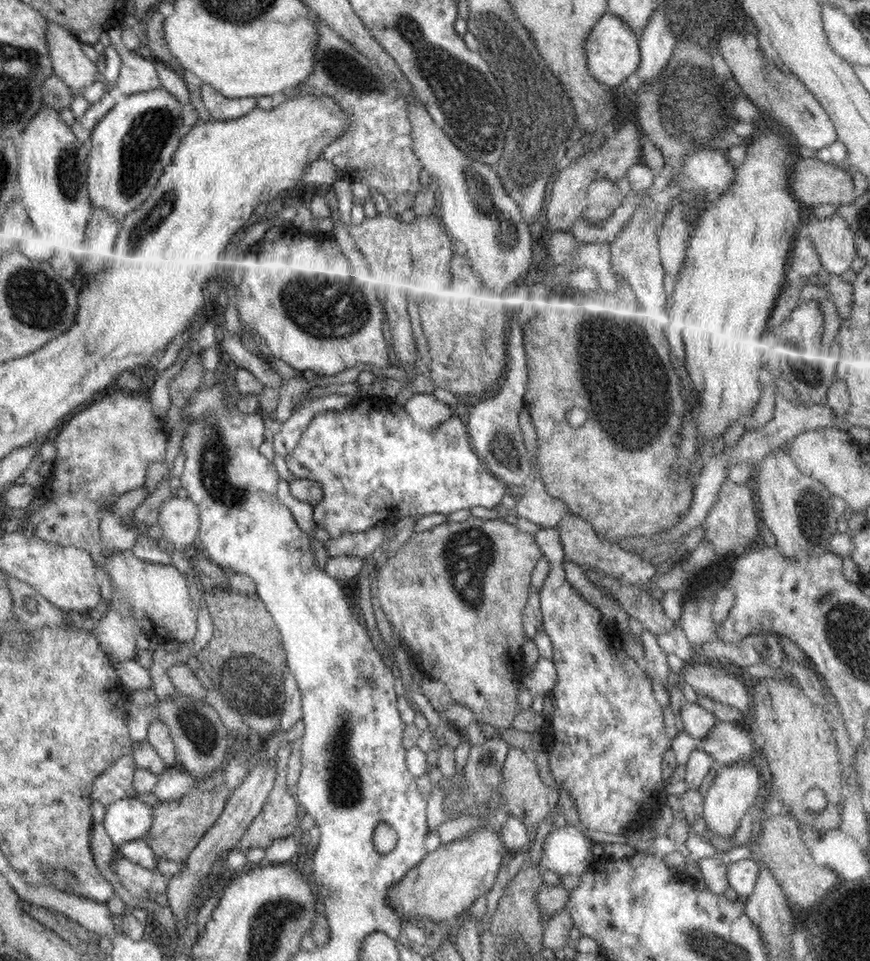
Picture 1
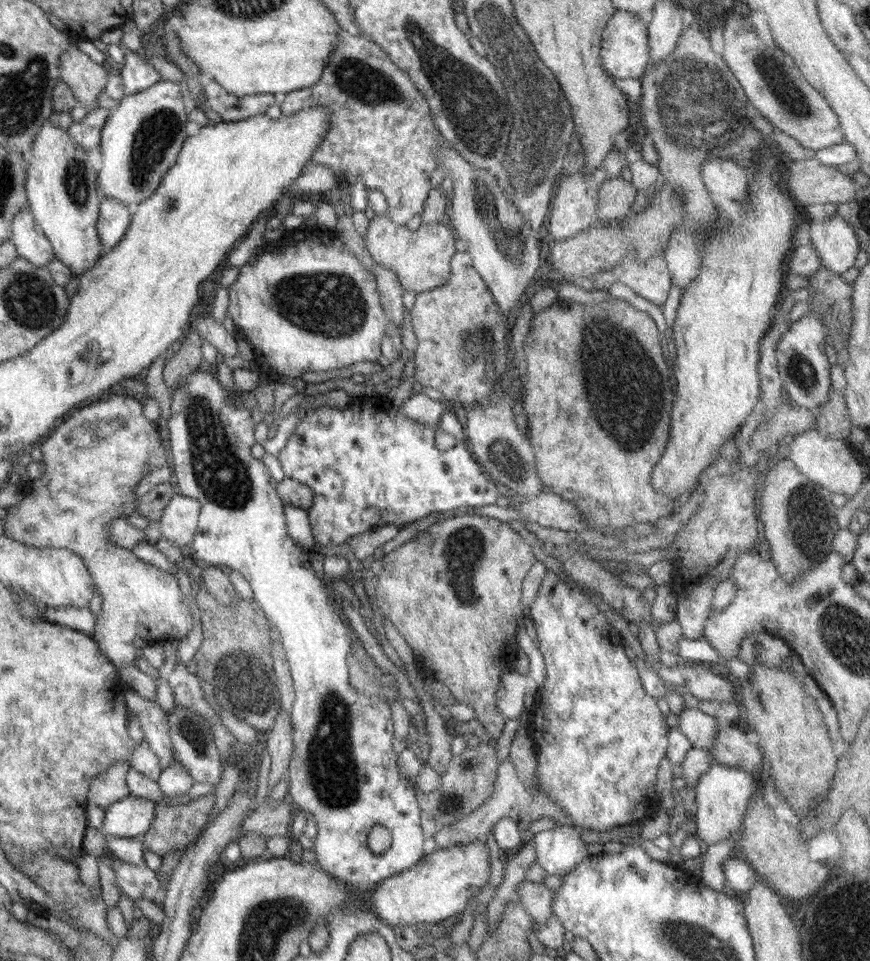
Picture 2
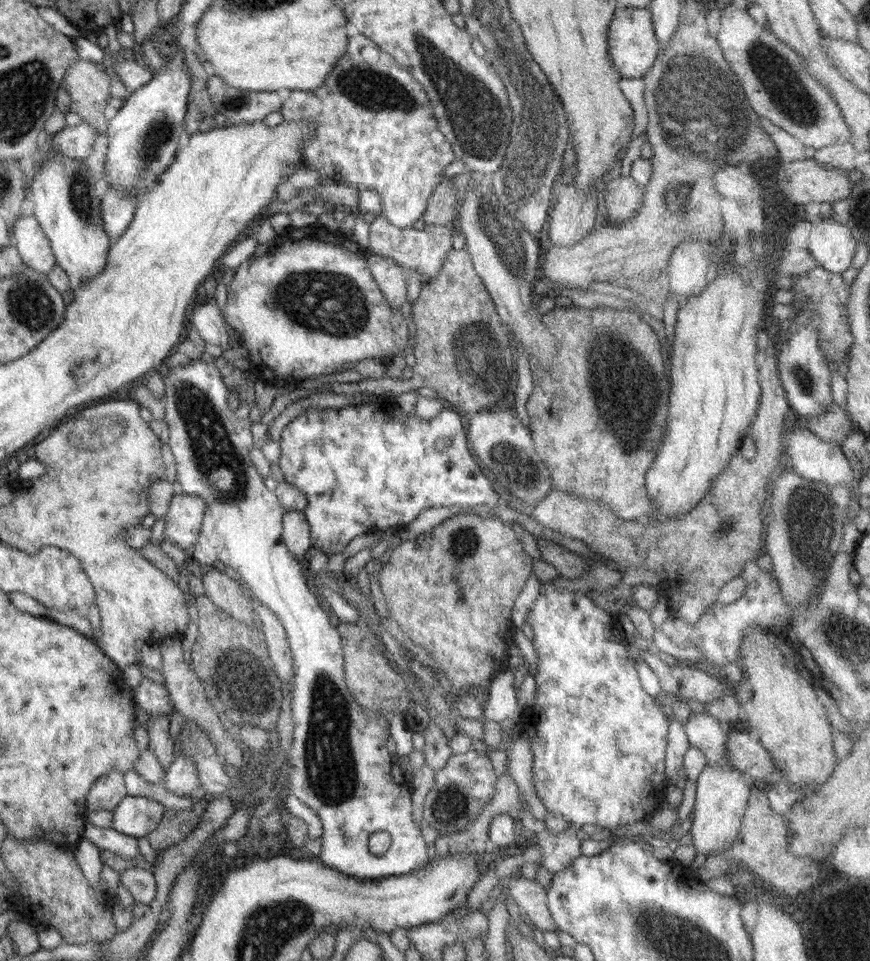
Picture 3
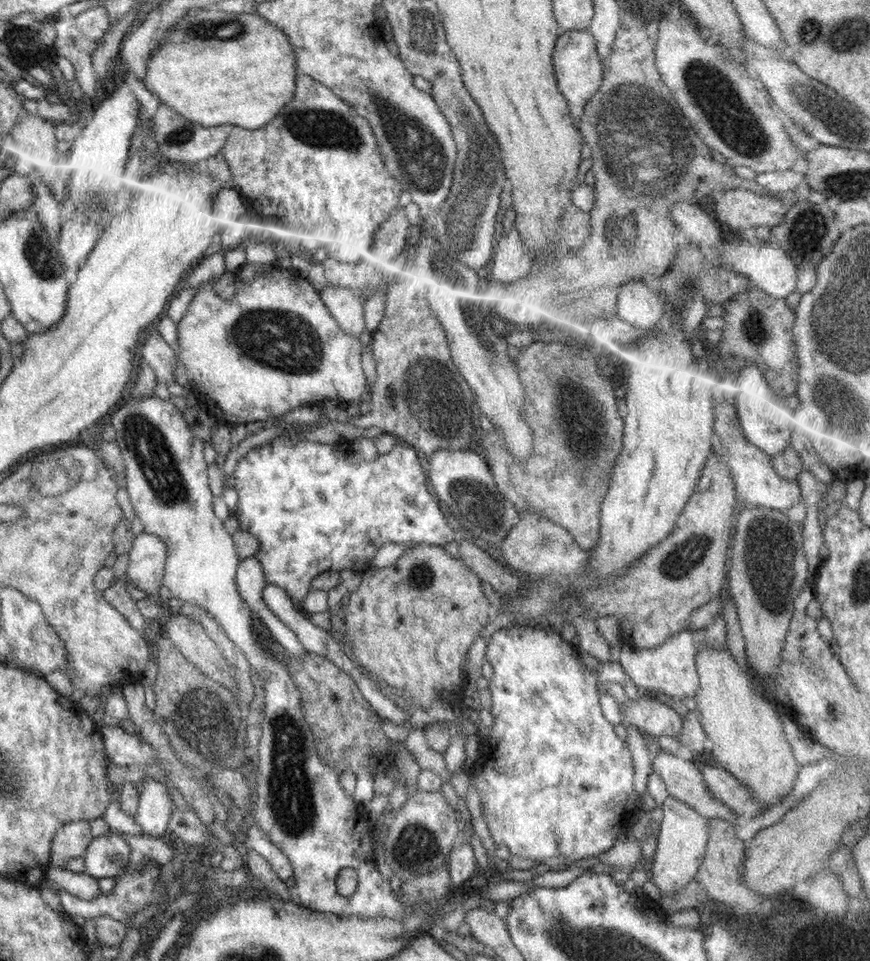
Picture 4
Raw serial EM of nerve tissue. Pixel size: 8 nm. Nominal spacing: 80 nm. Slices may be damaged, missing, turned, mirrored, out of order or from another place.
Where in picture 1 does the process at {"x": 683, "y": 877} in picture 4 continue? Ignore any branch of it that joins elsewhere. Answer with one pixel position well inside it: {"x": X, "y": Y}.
{"x": 736, "y": 789}

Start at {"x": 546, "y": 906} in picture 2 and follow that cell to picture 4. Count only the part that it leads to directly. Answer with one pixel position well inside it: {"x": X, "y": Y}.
{"x": 486, "y": 928}

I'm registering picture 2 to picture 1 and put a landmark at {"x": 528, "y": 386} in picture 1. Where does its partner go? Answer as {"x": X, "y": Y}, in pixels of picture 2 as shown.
{"x": 523, "y": 385}

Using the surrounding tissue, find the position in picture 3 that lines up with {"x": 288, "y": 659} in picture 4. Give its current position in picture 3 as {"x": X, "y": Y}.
{"x": 327, "y": 620}

